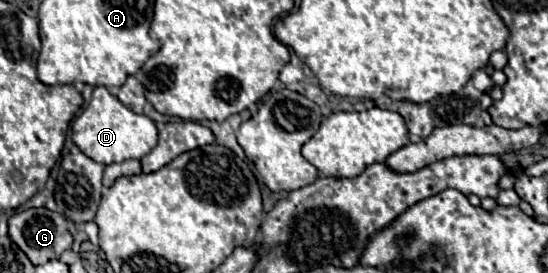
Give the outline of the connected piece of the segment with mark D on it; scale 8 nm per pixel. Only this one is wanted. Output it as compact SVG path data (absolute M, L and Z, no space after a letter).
M98 86L92 92L90 104L72 122L72 140L88 158L100 164L114 164L130 158L140 160L146 156L156 146L158 130L154 120L144 114L134 114L124 104L120 104L120 100L112 96L104 86Z

